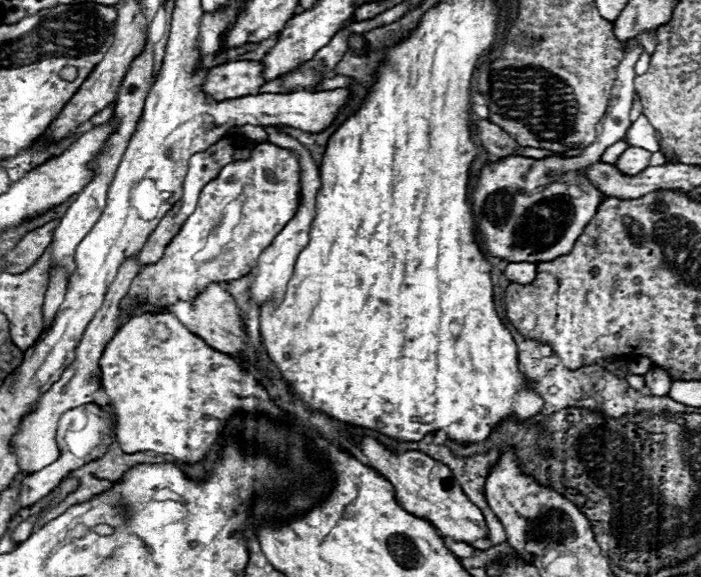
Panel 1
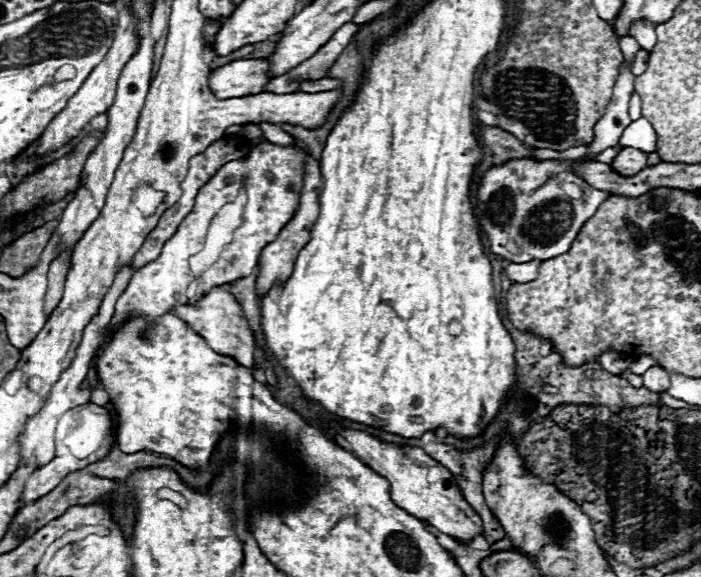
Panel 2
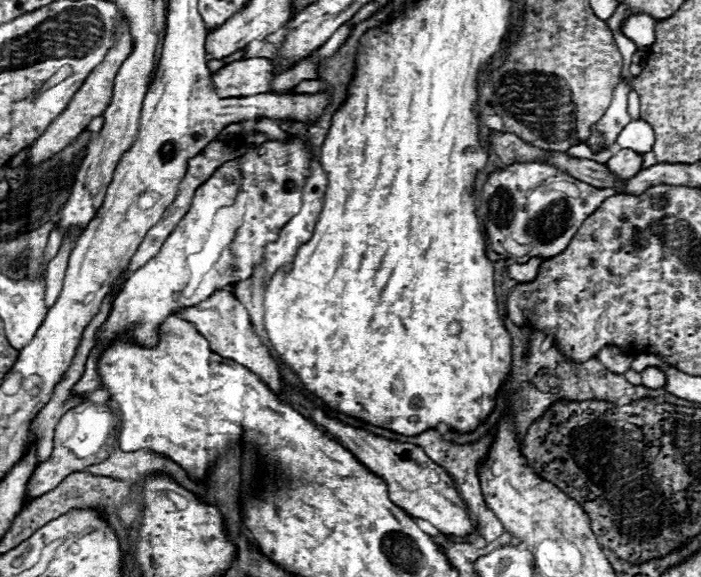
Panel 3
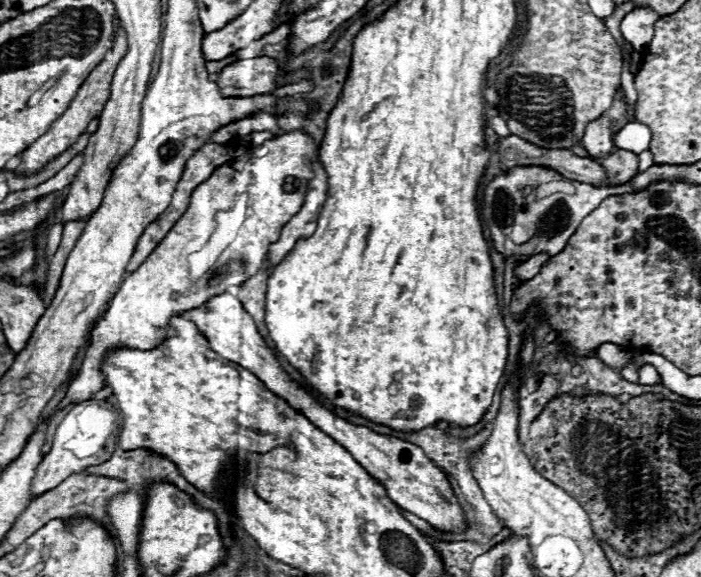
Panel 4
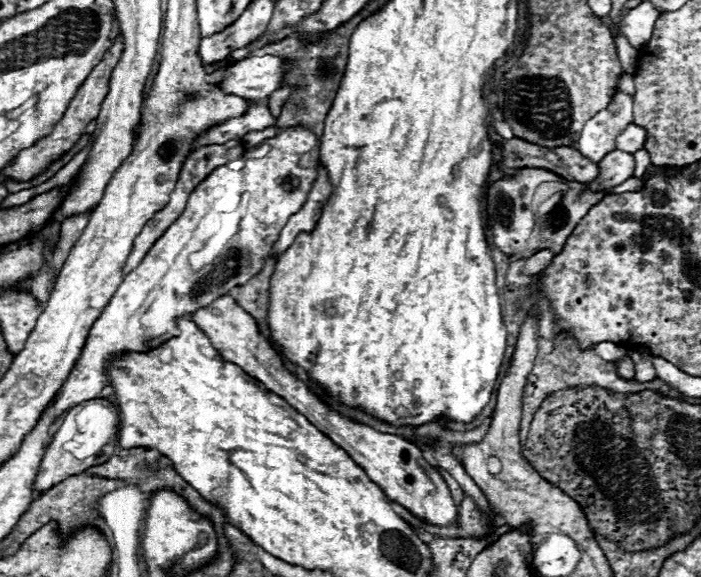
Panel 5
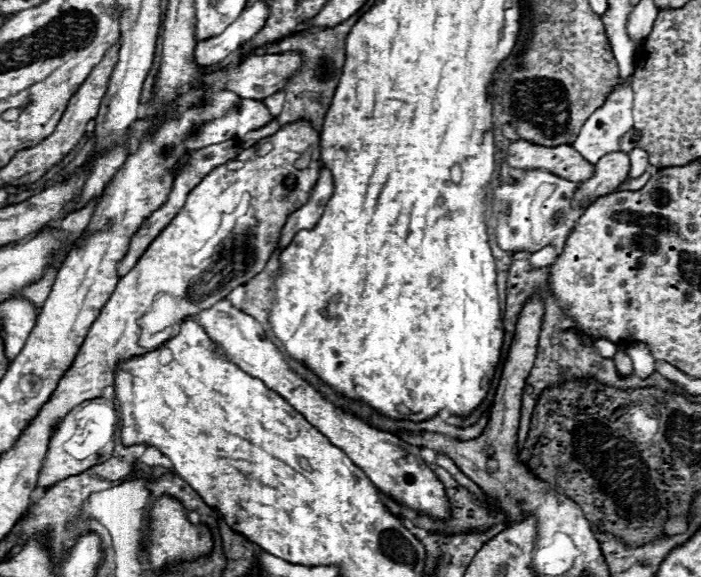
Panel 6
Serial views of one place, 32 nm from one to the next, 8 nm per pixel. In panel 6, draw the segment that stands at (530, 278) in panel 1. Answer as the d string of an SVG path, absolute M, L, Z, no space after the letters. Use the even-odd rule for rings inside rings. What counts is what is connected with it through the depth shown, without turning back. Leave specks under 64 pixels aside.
M542 248L542 250L538 250L538 252L534 252L532 256L530 256L530 268L532 270L540 270L540 268L546 268L546 266L550 266L554 260L556 260L556 252L554 252L554 248Z

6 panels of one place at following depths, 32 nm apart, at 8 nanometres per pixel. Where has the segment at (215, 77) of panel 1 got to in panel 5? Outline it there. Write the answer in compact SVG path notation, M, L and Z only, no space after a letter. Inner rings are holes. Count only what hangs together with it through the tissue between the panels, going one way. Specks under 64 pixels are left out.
M252 56L224 68L220 88L226 94L258 100L278 90L282 86L284 74L286 74L284 60L276 56Z

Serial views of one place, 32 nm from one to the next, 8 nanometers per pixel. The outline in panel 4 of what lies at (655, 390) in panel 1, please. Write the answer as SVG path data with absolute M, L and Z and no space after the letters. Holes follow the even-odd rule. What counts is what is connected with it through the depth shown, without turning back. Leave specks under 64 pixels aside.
M646 364L638 370L638 376L640 376L640 382L642 384L648 384L648 386L656 386L656 384L662 384L662 376L658 374L658 370L652 366L652 364Z

